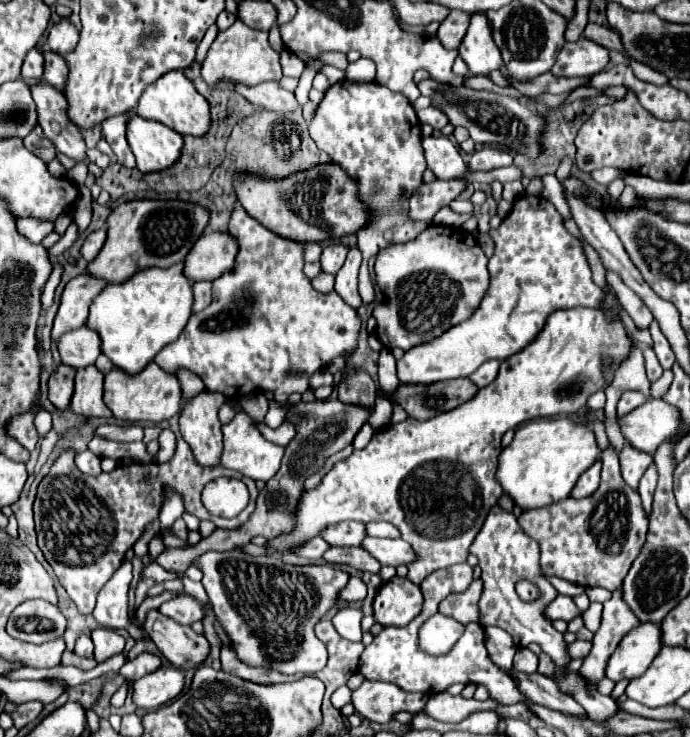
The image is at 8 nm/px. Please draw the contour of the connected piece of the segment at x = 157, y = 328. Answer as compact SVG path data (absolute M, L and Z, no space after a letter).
M184 262L172 264L168 268L144 268L144 272L136 272L136 276L130 276L124 284L108 284L100 296L90 306L88 316L88 328L96 330L102 340L102 352L114 362L114 366L122 368L128 374L140 372L152 358L170 342L174 342L180 332L184 330L190 314L192 314L192 282L184 276Z

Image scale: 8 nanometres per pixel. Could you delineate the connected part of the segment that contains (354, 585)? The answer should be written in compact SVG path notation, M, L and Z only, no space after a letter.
M350 578L348 584L338 594L338 598L346 600L346 602L358 602L364 596L366 596L366 588L364 588L364 582L360 578Z

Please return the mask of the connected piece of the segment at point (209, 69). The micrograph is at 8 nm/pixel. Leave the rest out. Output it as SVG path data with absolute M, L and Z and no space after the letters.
M236 20L230 28L222 30L216 36L206 60L202 62L202 76L204 80L208 80L208 84L212 84L212 80L228 80L236 84L260 84L268 80L280 80L280 54L268 44L268 32L252 30L244 22Z

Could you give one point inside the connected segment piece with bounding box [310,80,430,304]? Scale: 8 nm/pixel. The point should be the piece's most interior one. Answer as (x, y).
(373, 133)

